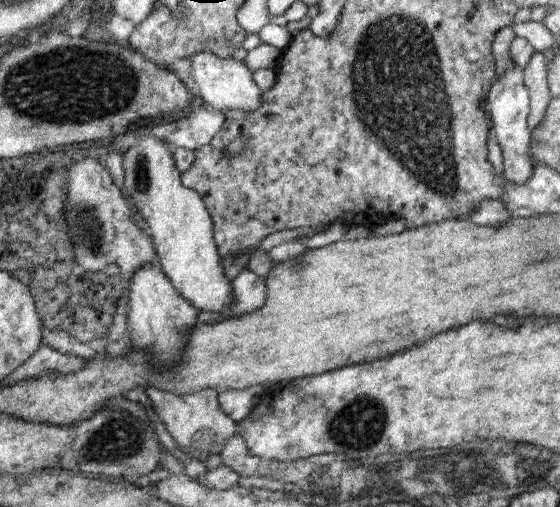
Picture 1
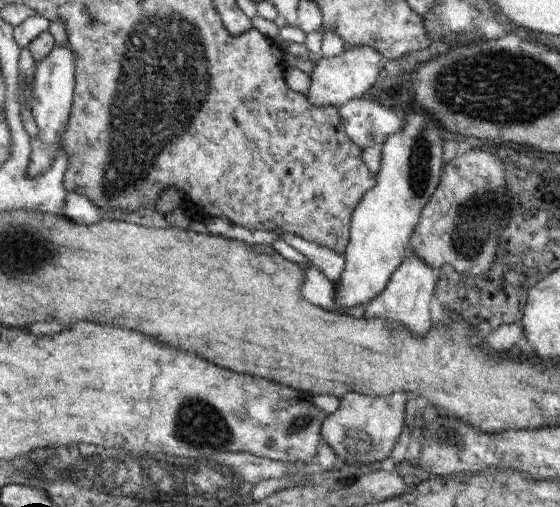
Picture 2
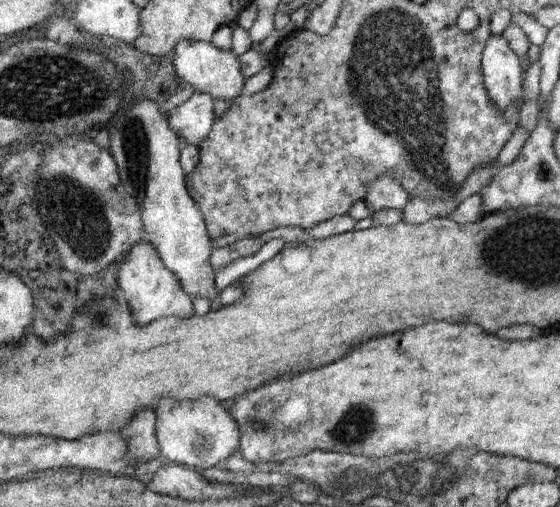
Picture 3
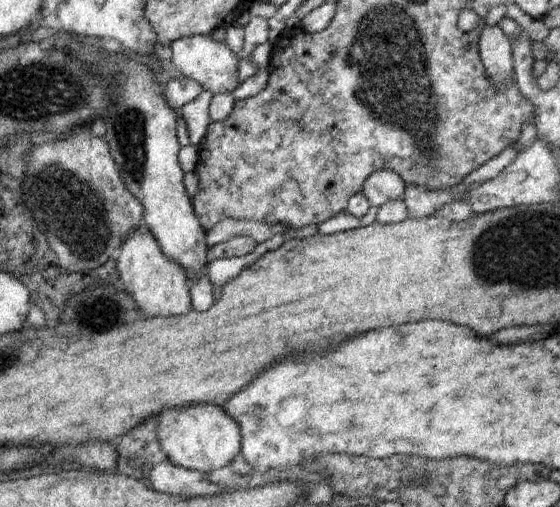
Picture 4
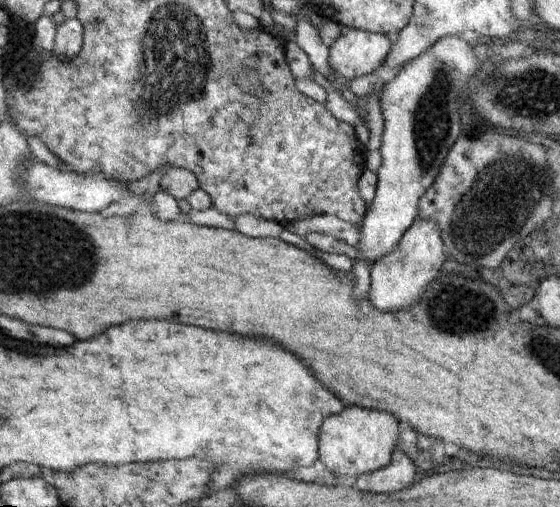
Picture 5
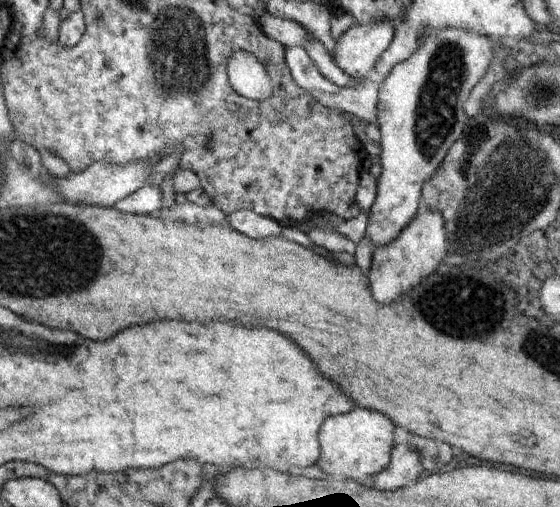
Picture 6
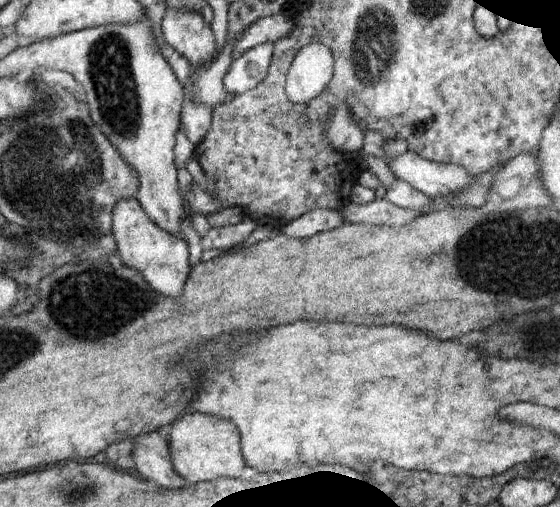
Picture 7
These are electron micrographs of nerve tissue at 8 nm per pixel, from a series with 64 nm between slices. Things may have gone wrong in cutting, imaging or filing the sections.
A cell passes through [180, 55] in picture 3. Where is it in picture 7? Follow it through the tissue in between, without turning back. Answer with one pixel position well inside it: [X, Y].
[187, 32]

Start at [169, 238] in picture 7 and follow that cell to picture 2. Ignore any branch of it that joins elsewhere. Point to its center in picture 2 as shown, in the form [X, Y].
[405, 302]

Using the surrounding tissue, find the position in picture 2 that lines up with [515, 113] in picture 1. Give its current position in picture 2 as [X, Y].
[44, 113]

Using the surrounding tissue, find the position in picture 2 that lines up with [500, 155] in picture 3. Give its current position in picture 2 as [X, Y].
[59, 155]

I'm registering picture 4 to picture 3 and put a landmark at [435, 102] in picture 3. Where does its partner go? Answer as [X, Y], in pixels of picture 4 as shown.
[435, 102]

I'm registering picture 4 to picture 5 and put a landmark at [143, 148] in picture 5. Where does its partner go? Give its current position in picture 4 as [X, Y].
[416, 148]

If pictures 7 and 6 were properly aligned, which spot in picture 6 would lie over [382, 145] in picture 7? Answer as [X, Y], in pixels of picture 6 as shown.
[177, 145]

